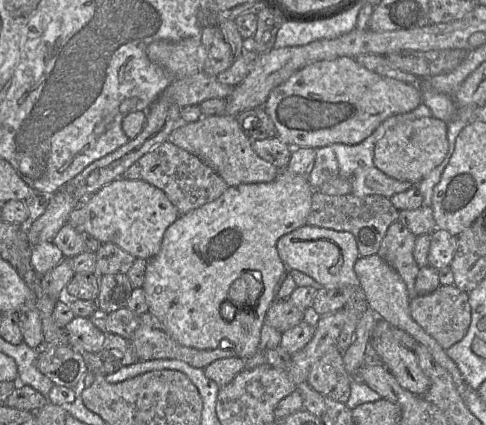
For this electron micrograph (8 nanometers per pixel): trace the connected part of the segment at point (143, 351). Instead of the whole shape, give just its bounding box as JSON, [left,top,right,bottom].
[129,311,236,369]

